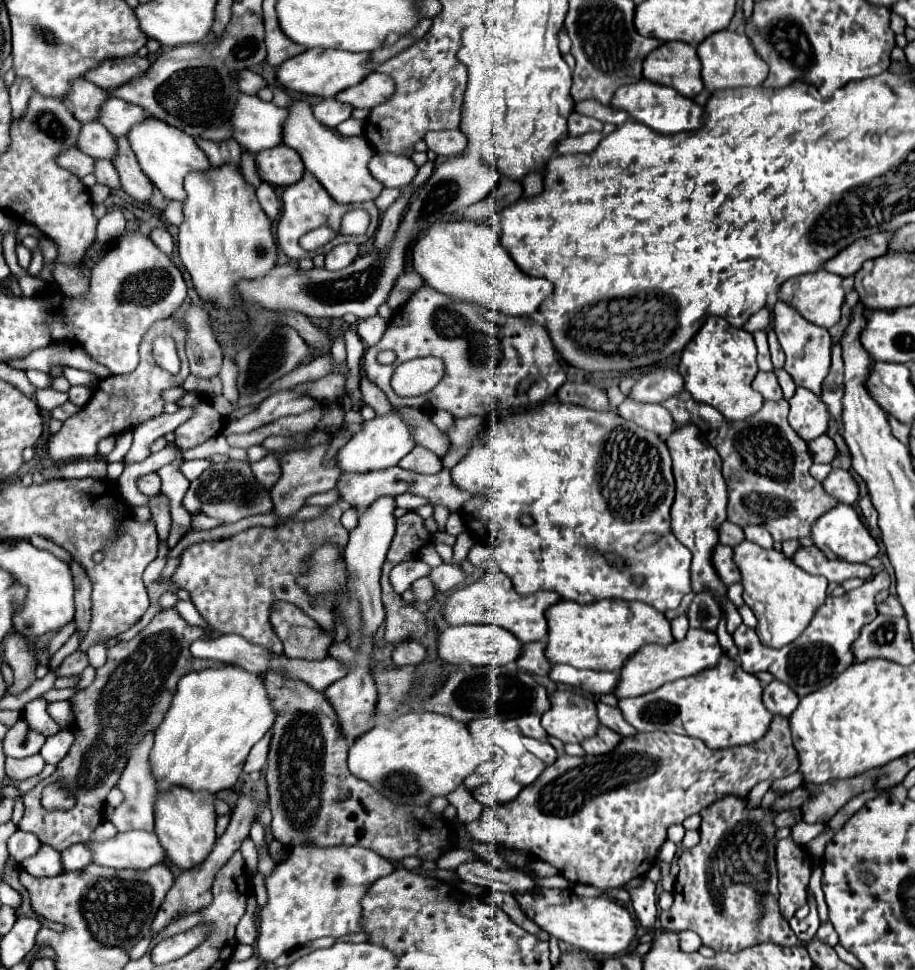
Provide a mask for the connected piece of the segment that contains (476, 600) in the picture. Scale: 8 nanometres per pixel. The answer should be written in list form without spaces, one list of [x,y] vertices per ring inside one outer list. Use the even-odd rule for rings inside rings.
[[[487,572],[483,578],[479,578],[475,584],[457,588],[451,592],[445,600],[443,616],[445,620],[455,624],[495,624],[509,632],[513,632],[523,644],[537,642],[547,638],[547,618],[545,610],[553,604],[557,604],[561,596],[555,596],[555,592],[537,592],[535,596],[517,596],[511,578],[503,572]]]

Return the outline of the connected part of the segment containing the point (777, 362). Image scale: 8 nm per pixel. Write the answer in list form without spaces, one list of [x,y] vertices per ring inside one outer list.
[[[773,330],[769,332],[769,348],[771,348],[773,366],[775,366],[775,368],[783,368],[785,356],[783,356],[783,350],[781,350],[781,346],[779,346],[779,342],[777,342],[777,336],[775,336],[775,332],[773,332]]]

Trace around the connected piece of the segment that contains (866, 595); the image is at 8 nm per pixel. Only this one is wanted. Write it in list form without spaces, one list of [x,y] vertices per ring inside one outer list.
[[[881,570],[879,574],[875,574],[875,578],[867,580],[857,590],[845,592],[845,596],[841,596],[841,598],[829,596],[819,606],[819,612],[815,612],[811,624],[807,626],[807,632],[803,632],[803,636],[799,636],[799,640],[795,640],[795,644],[787,644],[783,648],[767,648],[765,644],[761,644],[761,640],[753,628],[747,628],[745,624],[741,624],[733,632],[733,642],[739,648],[737,658],[741,660],[743,670],[749,674],[767,670],[777,680],[783,680],[785,684],[789,684],[789,688],[795,690],[795,694],[801,698],[827,686],[835,676],[839,676],[841,672],[845,672],[845,668],[849,668],[853,664],[855,658],[851,656],[851,642],[859,636],[859,630],[877,616],[875,594],[879,590],[887,588],[889,582],[891,582],[889,574],[885,570]]]

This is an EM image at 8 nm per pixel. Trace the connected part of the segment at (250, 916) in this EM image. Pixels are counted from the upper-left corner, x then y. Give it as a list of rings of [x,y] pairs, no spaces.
[[[255,896],[247,899],[245,916],[237,924],[237,940],[239,944],[253,944],[257,938],[257,901]]]

